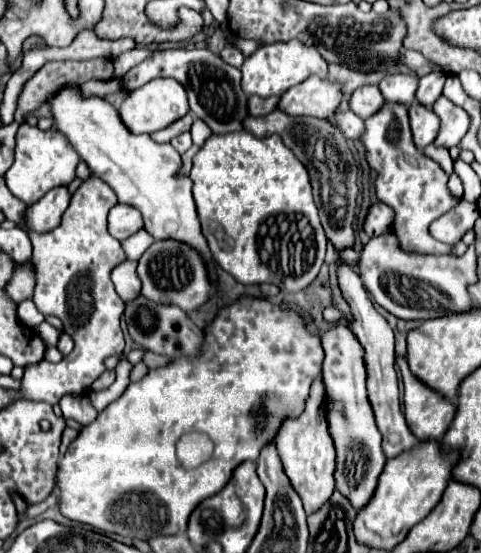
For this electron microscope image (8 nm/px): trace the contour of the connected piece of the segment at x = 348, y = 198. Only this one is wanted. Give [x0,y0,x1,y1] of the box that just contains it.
[245,109,359,255]

